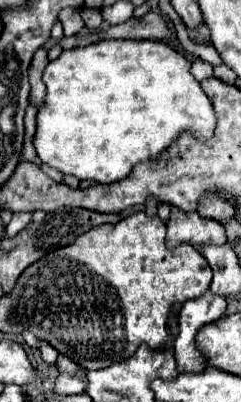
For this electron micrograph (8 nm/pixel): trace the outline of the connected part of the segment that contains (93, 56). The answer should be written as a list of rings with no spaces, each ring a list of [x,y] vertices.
[[[106,39],[102,43],[92,43],[86,47],[76,47],[70,51],[62,51],[62,55],[56,61],[50,61],[48,67],[44,69],[44,83],[46,83],[46,105],[38,111],[36,117],[36,135],[34,135],[34,147],[38,153],[38,159],[54,169],[58,169],[60,173],[70,173],[76,175],[78,179],[92,179],[96,183],[116,183],[120,179],[126,179],[134,165],[138,163],[154,163],[158,157],[164,157],[164,153],[170,149],[170,145],[184,133],[194,135],[198,141],[208,141],[214,135],[216,129],[216,113],[214,107],[210,103],[210,99],[206,97],[206,93],[200,89],[200,83],[194,79],[194,75],[190,73],[190,61],[186,59],[184,53],[176,51],[174,47],[170,47],[168,43],[162,41],[150,41],[150,39],[142,39],[142,41],[134,41],[134,39]]]

